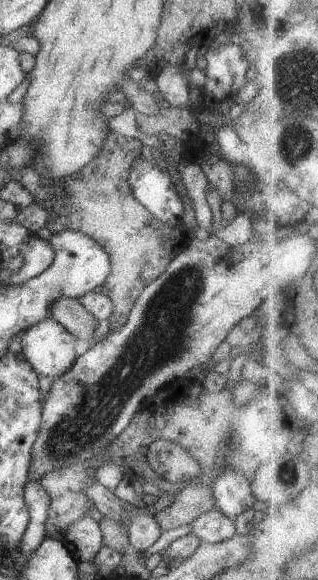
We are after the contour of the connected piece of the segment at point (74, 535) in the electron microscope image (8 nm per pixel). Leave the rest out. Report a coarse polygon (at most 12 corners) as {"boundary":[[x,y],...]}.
{"boundary":[[76,520],[62,542],[77,563],[92,562],[103,546],[99,522]]}

